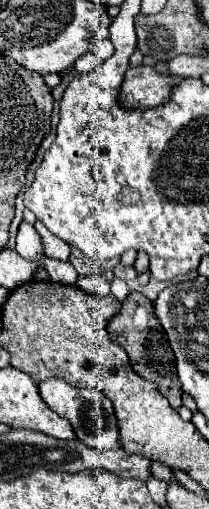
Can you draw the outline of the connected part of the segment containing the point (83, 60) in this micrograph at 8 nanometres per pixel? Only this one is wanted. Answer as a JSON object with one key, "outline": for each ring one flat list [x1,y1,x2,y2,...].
{"outline":[[84,53,84,55,74,63,74,69,76,69,78,73,90,73,90,71,98,69,100,63,102,63,102,61,100,61,94,53]]}

